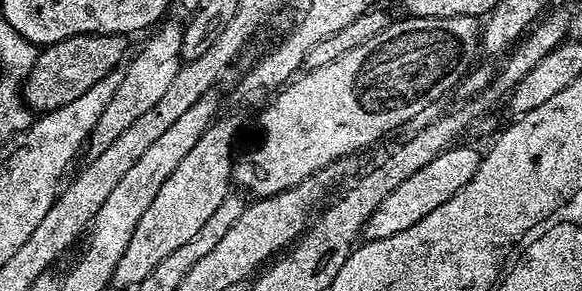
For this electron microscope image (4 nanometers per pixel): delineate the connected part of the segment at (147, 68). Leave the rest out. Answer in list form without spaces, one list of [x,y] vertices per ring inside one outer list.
[[[162,20],[152,30],[153,35],[142,45],[141,50],[134,57],[132,54],[128,58],[124,66],[123,83],[119,83],[119,91],[115,91],[111,103],[107,103],[107,111],[99,115],[99,123],[95,123],[89,135],[87,149],[90,149],[90,154],[104,151],[114,139],[119,139],[119,135],[123,135],[123,131],[127,131],[127,127],[131,127],[131,123],[139,119],[139,115],[145,114],[150,107],[155,107],[155,103],[159,103],[159,98],[167,92],[167,87],[175,79],[175,75],[179,75],[183,64],[183,25],[180,20],[169,20]]]

